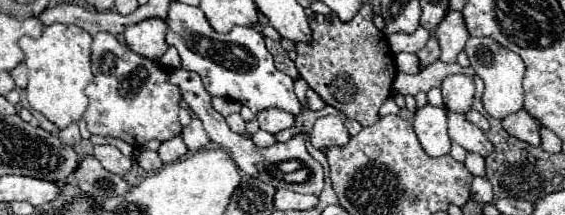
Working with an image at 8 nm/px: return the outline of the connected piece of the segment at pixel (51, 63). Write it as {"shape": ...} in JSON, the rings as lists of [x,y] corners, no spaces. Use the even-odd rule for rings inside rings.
{"shape":[[[50,24],[44,28],[40,38],[24,36],[20,40],[24,62],[28,66],[28,104],[32,110],[46,116],[58,128],[66,128],[74,122],[78,124],[80,118],[86,122],[88,98],[84,94],[84,88],[92,80],[92,40],[94,36],[78,28],[76,24]]]}

